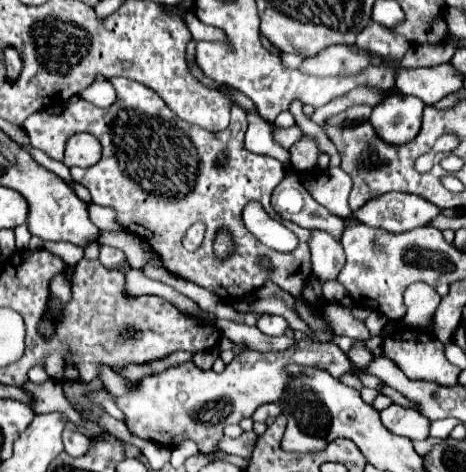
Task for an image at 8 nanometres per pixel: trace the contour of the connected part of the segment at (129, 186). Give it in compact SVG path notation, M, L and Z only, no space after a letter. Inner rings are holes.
M112 77L110 83L116 89L116 101L106 109L78 99L60 115L44 111L28 117L22 127L32 147L44 151L52 159L60 159L64 143L72 133L88 131L96 135L102 143L102 159L88 169L70 169L74 181L90 191L94 203L116 209L118 223L126 231L148 239L156 235L156 253L174 275L194 281L214 293L220 289L218 297L228 301L250 295L260 289L266 279L274 281L292 297L302 299L302 289L312 272L308 249L312 231L285 221L270 205L272 191L282 183L286 169L272 157L254 155L244 149L246 113L236 105L236 115L232 115L230 125L222 133L210 133L178 119L150 87L124 77ZM140 147L142 165L138 161ZM248 201L260 201L274 219L280 219L280 223L298 237L300 246L295 253L280 253L262 245L244 227L242 209ZM197 222L205 226L204 239L202 247L190 253L184 249L182 237L186 229ZM220 225L228 225L228 229L236 233L236 251L224 265L212 257L212 237L216 237ZM260 259L268 259L268 265L262 265Z

